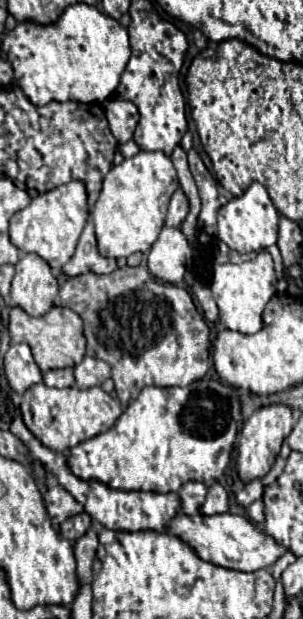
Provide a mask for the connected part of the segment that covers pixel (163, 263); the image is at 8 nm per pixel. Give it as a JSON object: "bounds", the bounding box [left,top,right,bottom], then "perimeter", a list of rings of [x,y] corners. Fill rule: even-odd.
{"bounds":[148,228,194,284],"perimeter":[[[164,228],[164,230],[160,232],[158,240],[156,240],[156,242],[152,244],[152,248],[150,248],[150,254],[148,254],[148,270],[150,270],[156,278],[160,278],[160,280],[164,280],[164,282],[178,284],[178,282],[182,282],[186,270],[192,266],[192,256],[194,256],[194,252],[192,252],[188,240],[184,238],[184,234],[182,234],[178,228]]]}

